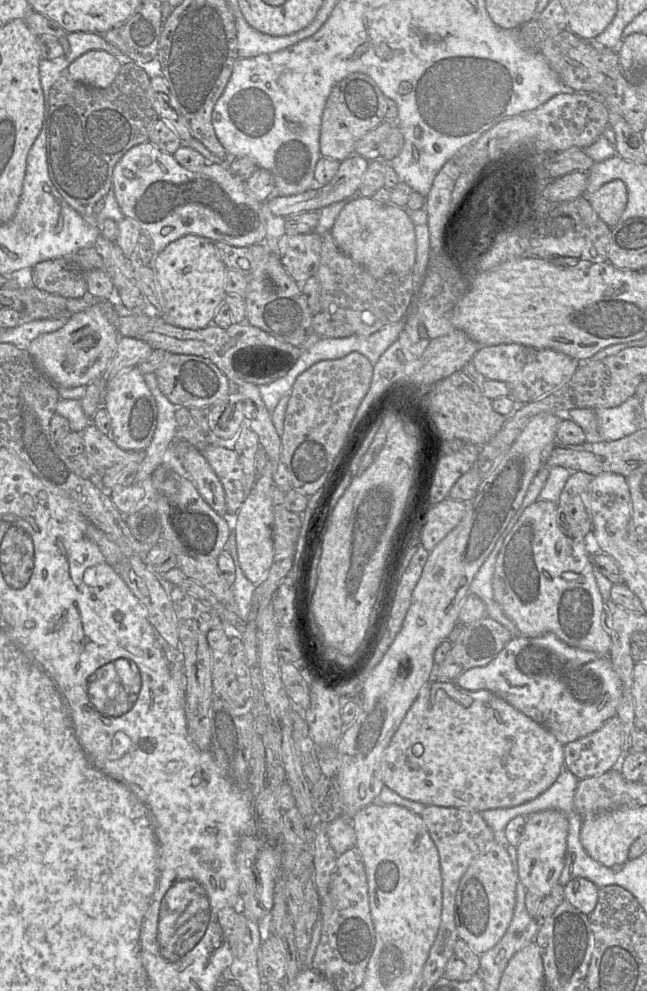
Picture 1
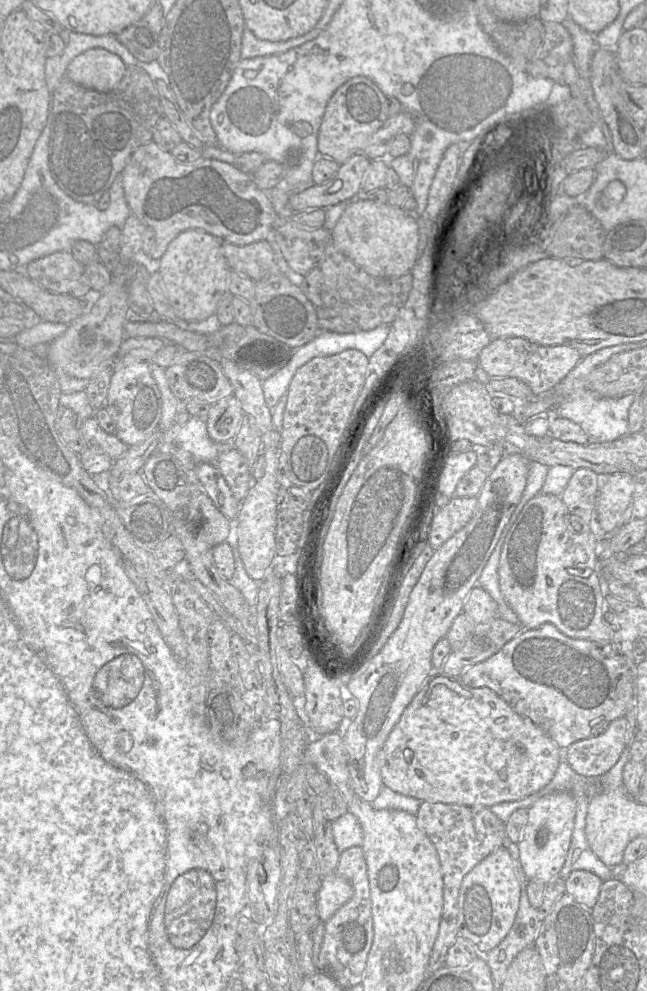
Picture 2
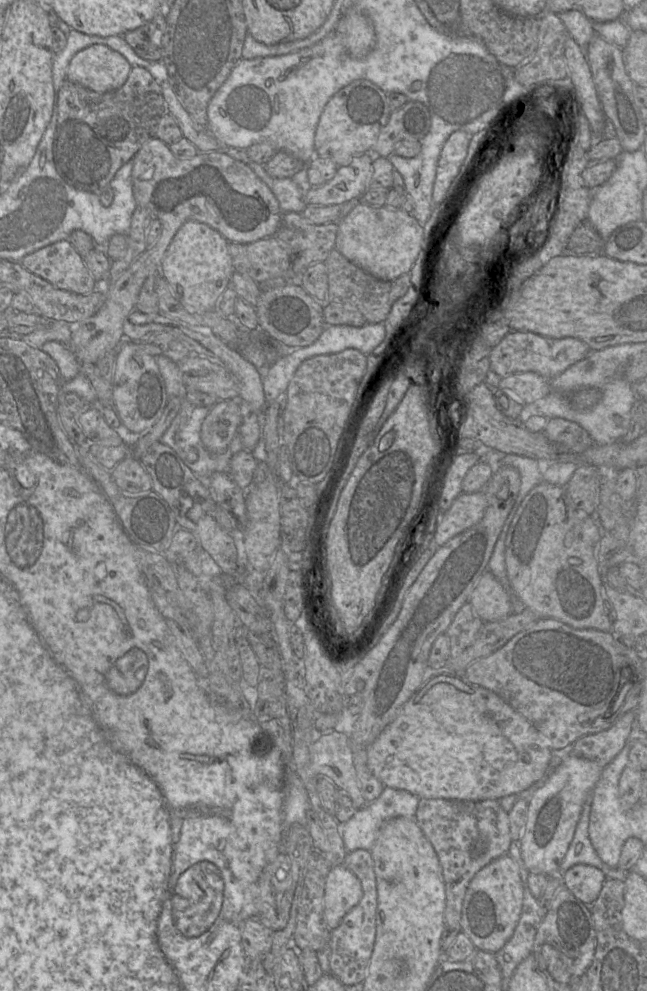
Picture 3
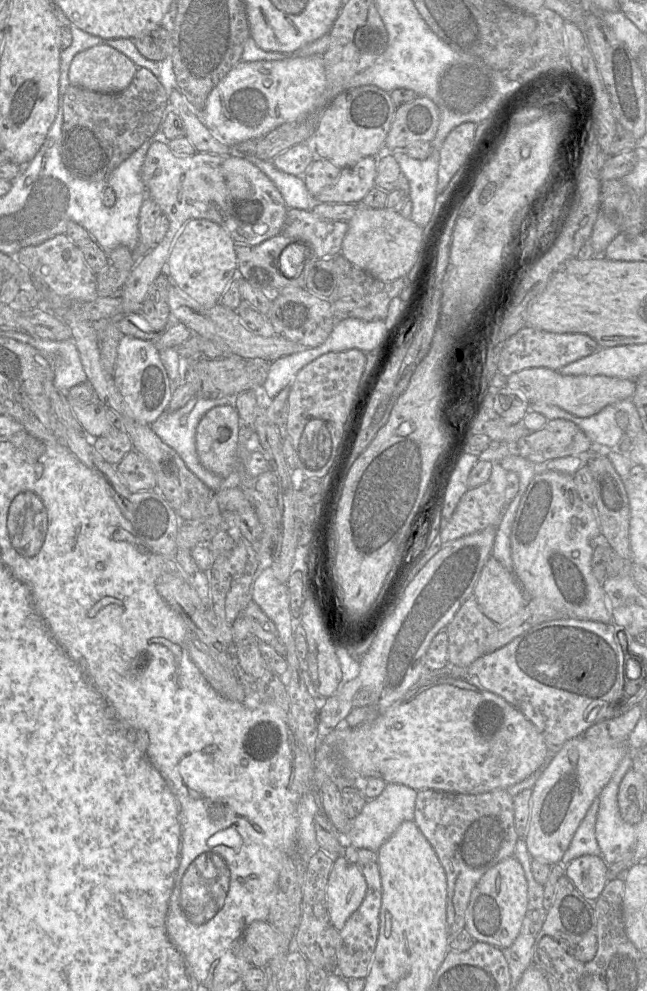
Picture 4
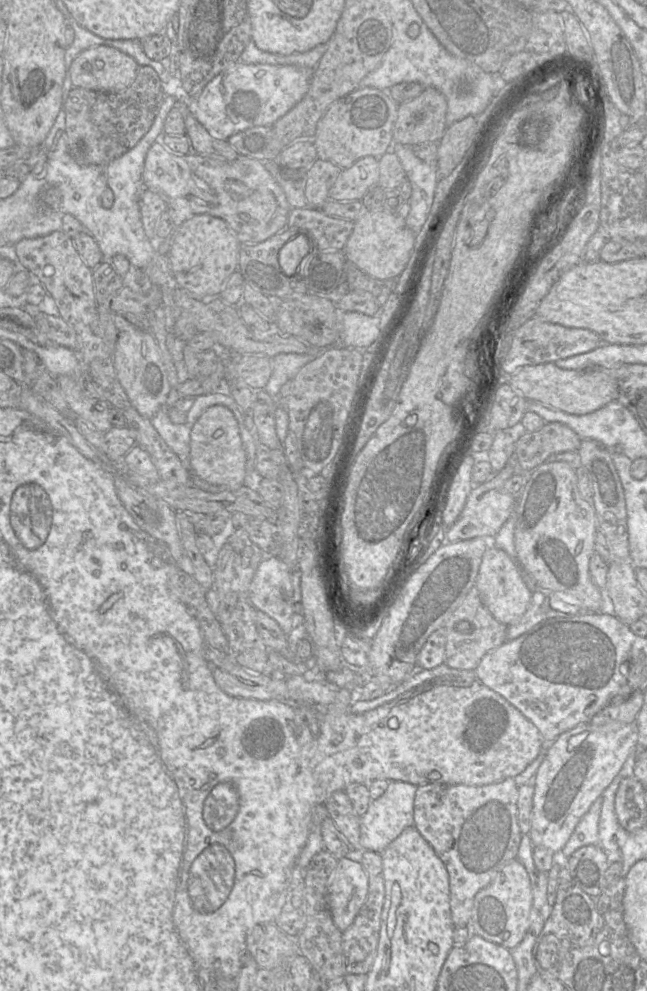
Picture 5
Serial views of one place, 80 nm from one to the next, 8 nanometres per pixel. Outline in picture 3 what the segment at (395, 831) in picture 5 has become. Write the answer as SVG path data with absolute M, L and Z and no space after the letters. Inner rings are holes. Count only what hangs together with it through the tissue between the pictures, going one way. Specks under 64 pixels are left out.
M384 787L381 795L346 822L339 824L339 832L347 852L373 847L380 828L394 817L415 818L420 798L403 789Z

